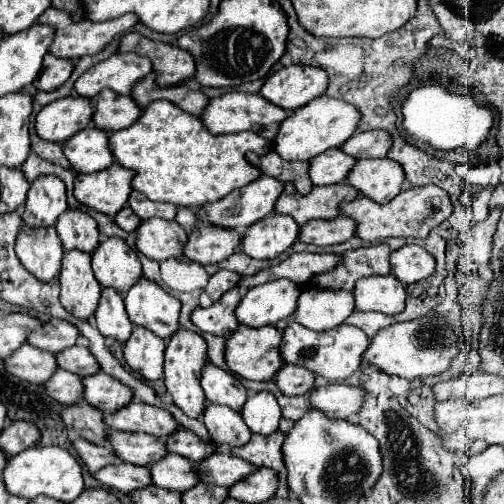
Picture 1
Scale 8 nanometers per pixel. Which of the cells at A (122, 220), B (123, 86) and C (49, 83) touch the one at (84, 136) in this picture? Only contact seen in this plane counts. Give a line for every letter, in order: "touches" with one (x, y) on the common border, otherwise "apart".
A: apart
B: apart
C: apart

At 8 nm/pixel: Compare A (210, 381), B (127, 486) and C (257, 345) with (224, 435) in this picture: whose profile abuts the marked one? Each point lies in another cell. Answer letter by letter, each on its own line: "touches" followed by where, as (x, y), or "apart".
A: touches (223, 405)
B: apart
C: apart

